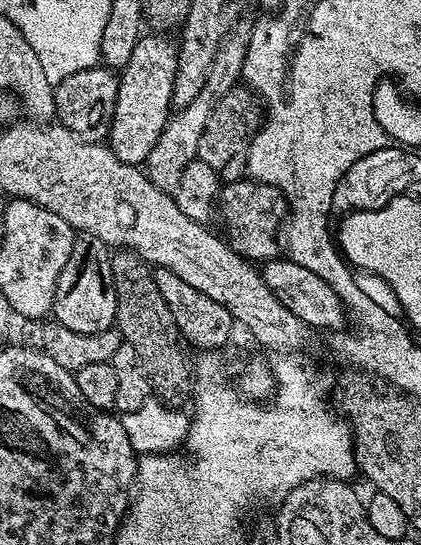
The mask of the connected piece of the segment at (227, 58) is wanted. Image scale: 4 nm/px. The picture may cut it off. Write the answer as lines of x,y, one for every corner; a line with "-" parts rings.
236,36
225,38
214,56
214,64
210,64
210,76
206,76
206,84
202,84
202,92
194,96
188,106
181,107
173,113
164,125
162,136
158,136
158,144
150,152
146,163
148,179
160,190
175,191
178,180
182,180
182,172
186,172
186,164
197,161
198,140
202,140
202,132
206,132
206,123
209,122
214,108
241,81
244,72
244,61
248,51
247,41
236,39

